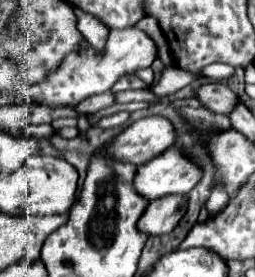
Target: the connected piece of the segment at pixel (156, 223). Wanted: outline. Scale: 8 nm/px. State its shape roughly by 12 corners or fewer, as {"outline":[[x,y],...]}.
{"outline":[[187,195],[153,199],[139,219],[147,235],[171,233],[187,213]]}

